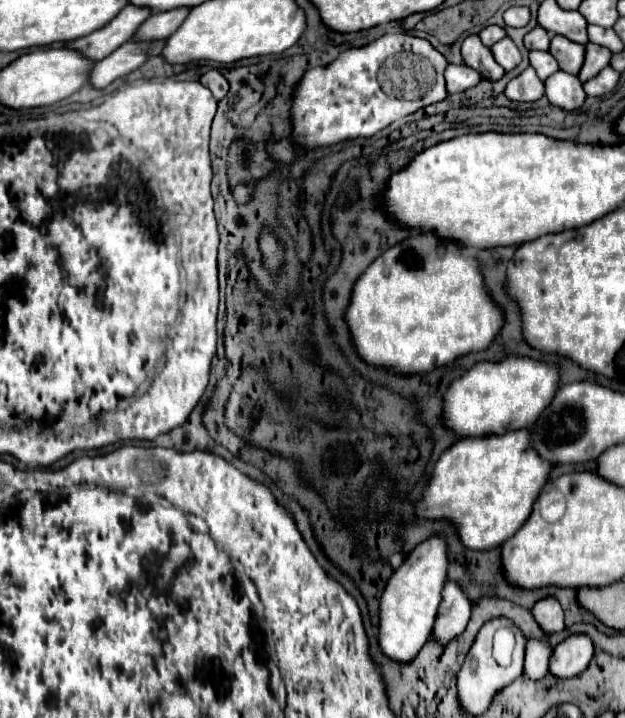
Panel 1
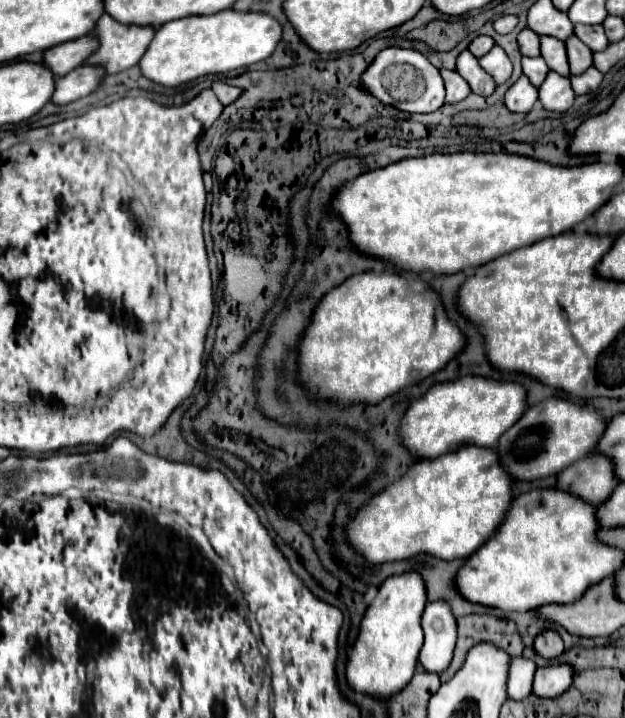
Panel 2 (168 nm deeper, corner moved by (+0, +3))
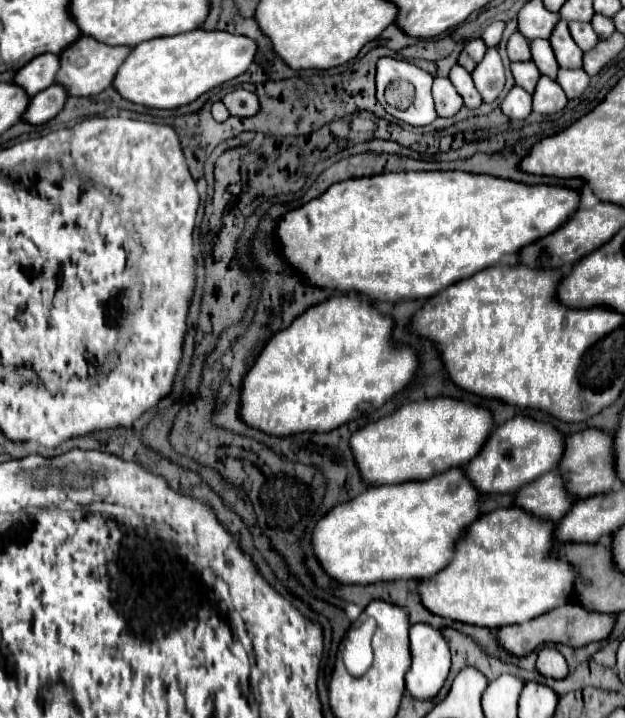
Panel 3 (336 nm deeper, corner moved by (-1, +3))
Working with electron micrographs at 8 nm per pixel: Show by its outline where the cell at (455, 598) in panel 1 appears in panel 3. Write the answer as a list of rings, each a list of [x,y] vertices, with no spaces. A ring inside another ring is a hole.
[[[417,623],[409,629],[409,649],[411,649],[411,667],[405,673],[405,689],[417,701],[433,699],[439,693],[439,689],[443,687],[449,667],[451,667],[449,647],[447,647],[441,631],[429,627],[429,625]]]

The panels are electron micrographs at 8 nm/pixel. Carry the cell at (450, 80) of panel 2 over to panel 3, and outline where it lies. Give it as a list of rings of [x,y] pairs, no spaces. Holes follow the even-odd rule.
[[[437,77],[433,81],[433,99],[439,117],[453,117],[463,107],[461,95],[455,91],[453,83],[447,77]]]

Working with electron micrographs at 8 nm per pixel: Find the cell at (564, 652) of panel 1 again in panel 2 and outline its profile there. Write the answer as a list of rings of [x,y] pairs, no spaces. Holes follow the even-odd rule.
[[[570,663],[540,667],[534,677],[534,693],[540,693],[540,697],[556,697],[556,693],[564,693],[572,685],[574,675],[576,671]]]

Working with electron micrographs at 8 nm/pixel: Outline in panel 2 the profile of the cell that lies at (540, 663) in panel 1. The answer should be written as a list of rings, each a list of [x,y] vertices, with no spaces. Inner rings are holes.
[[[514,657],[510,661],[510,677],[508,677],[508,697],[528,697],[532,693],[536,663],[526,657]]]

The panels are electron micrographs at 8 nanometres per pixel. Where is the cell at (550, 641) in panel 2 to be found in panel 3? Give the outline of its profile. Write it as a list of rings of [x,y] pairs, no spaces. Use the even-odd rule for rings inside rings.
[[[543,647],[537,657],[537,671],[543,677],[565,679],[567,677],[567,661],[555,647]]]

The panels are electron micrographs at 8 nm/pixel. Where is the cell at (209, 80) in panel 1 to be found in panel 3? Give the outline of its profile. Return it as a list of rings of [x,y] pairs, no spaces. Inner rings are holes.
[[[235,89],[223,97],[225,107],[229,109],[231,115],[235,117],[253,117],[259,113],[259,101],[257,95],[245,89]]]

